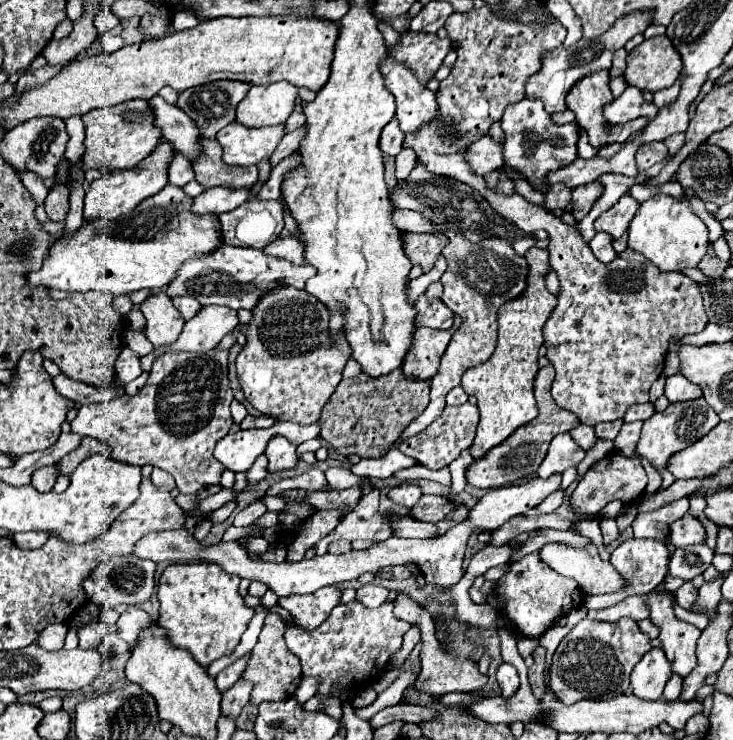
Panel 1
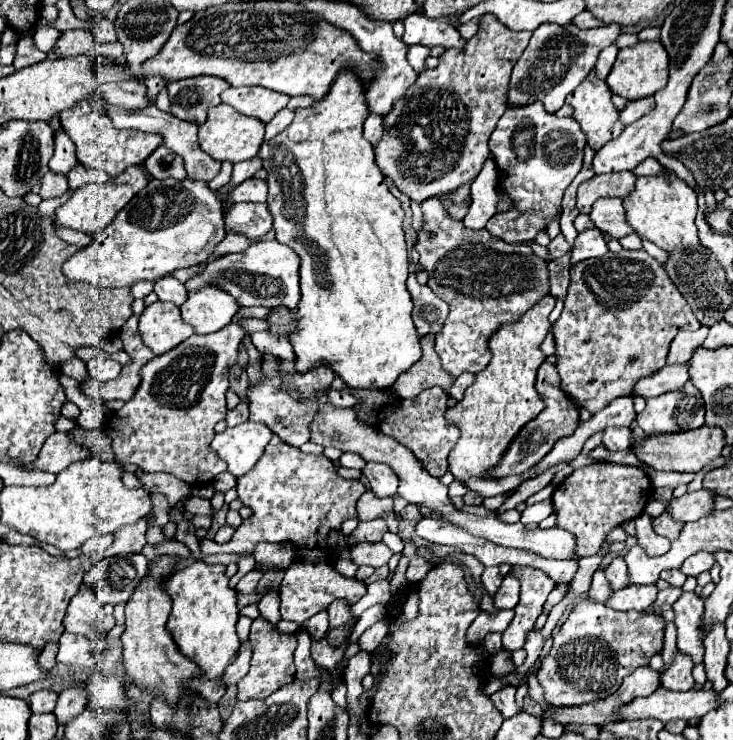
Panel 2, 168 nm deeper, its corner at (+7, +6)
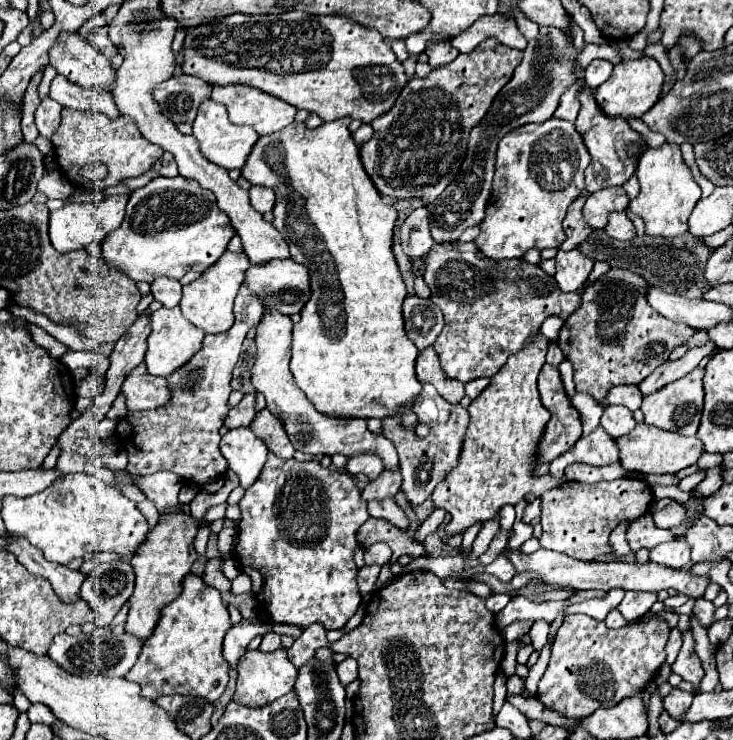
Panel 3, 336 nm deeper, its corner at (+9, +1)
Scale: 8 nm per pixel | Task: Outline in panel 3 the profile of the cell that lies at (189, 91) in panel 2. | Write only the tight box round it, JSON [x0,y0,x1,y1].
[154,75,210,123]

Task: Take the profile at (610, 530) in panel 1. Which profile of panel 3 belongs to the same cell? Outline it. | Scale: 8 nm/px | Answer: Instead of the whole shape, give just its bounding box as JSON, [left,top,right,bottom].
[626,513,672,551]

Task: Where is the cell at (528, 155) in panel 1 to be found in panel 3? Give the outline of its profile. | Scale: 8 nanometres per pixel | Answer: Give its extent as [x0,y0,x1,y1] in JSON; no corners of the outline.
[474,119,590,261]

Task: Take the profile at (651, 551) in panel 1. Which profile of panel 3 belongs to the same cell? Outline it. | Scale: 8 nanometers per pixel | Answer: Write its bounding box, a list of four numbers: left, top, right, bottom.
[650,539,692,569]

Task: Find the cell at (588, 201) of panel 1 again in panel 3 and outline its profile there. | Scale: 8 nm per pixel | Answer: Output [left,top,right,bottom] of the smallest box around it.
[584,187,628,229]

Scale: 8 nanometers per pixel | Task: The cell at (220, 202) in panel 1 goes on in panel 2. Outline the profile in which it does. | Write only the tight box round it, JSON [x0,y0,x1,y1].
[224,177,268,203]

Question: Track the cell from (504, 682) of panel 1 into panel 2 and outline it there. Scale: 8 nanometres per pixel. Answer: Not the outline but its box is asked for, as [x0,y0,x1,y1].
[490,684,520,718]

